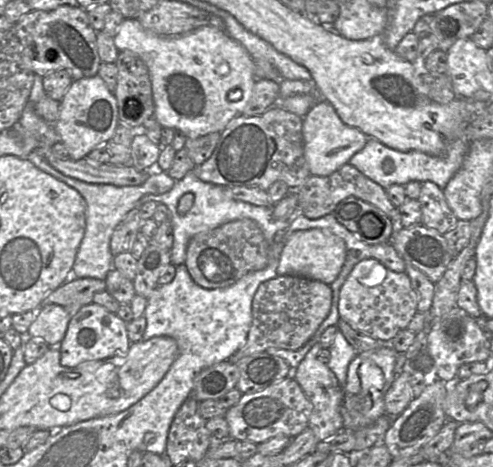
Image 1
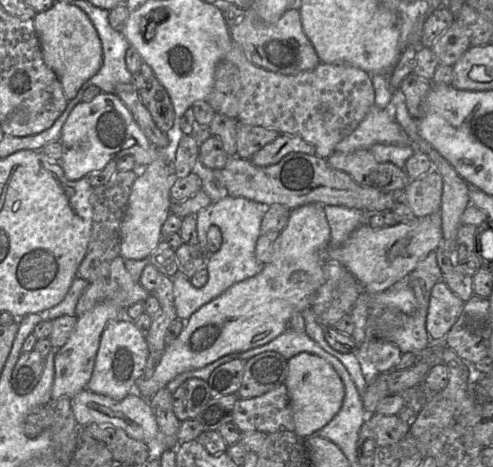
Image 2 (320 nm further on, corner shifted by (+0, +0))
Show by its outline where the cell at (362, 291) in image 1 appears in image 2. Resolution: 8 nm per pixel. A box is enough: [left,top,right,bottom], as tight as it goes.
[426,282,464,342]

